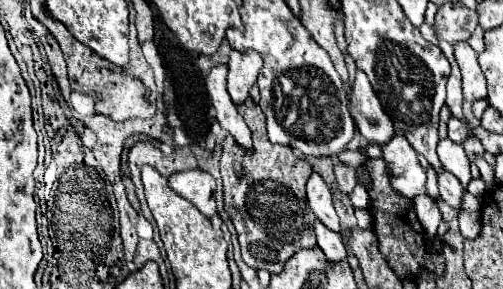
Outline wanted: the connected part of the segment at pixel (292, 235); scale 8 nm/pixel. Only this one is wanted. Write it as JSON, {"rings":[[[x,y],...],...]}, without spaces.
{"rings":[[[250,97],[238,105],[238,113],[252,131],[254,149],[252,153],[242,149],[230,135],[222,141],[220,173],[224,181],[224,207],[236,227],[244,263],[252,269],[280,273],[290,255],[316,245],[316,217],[308,207],[304,191],[312,167],[308,161],[298,159],[290,147],[268,141],[266,117]]]}

